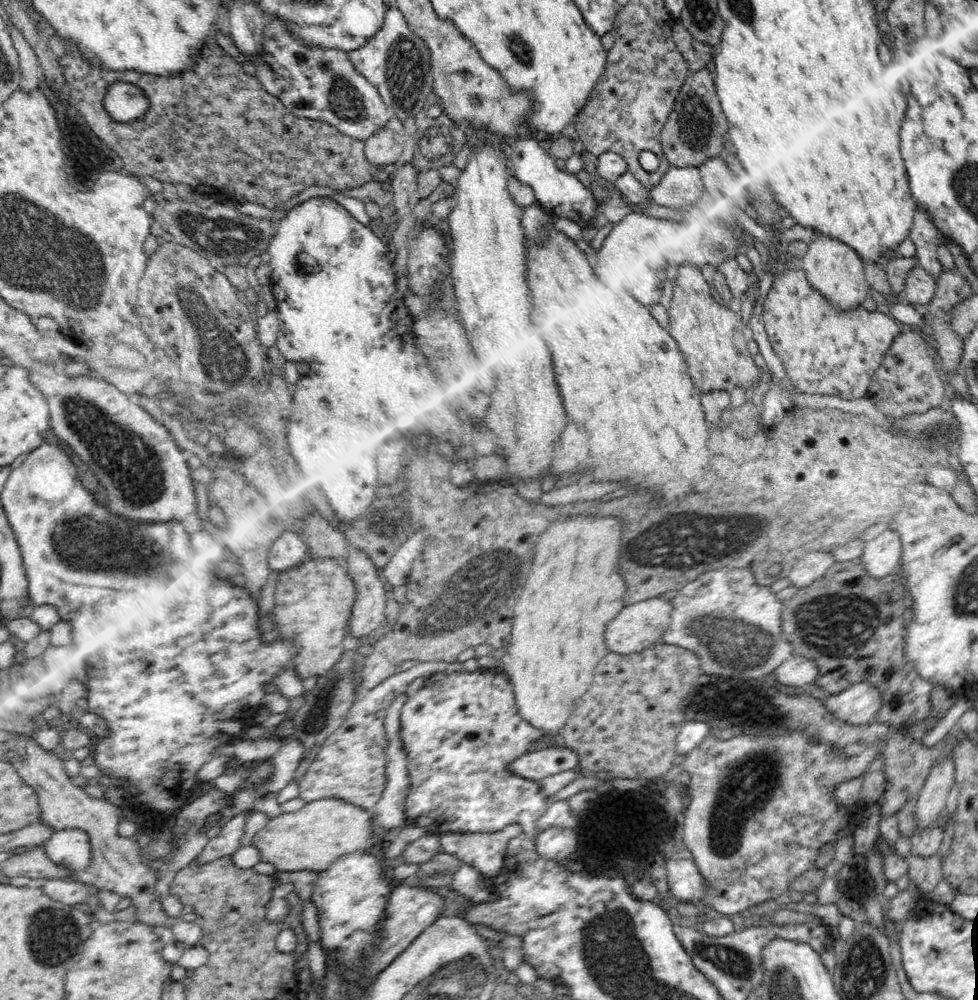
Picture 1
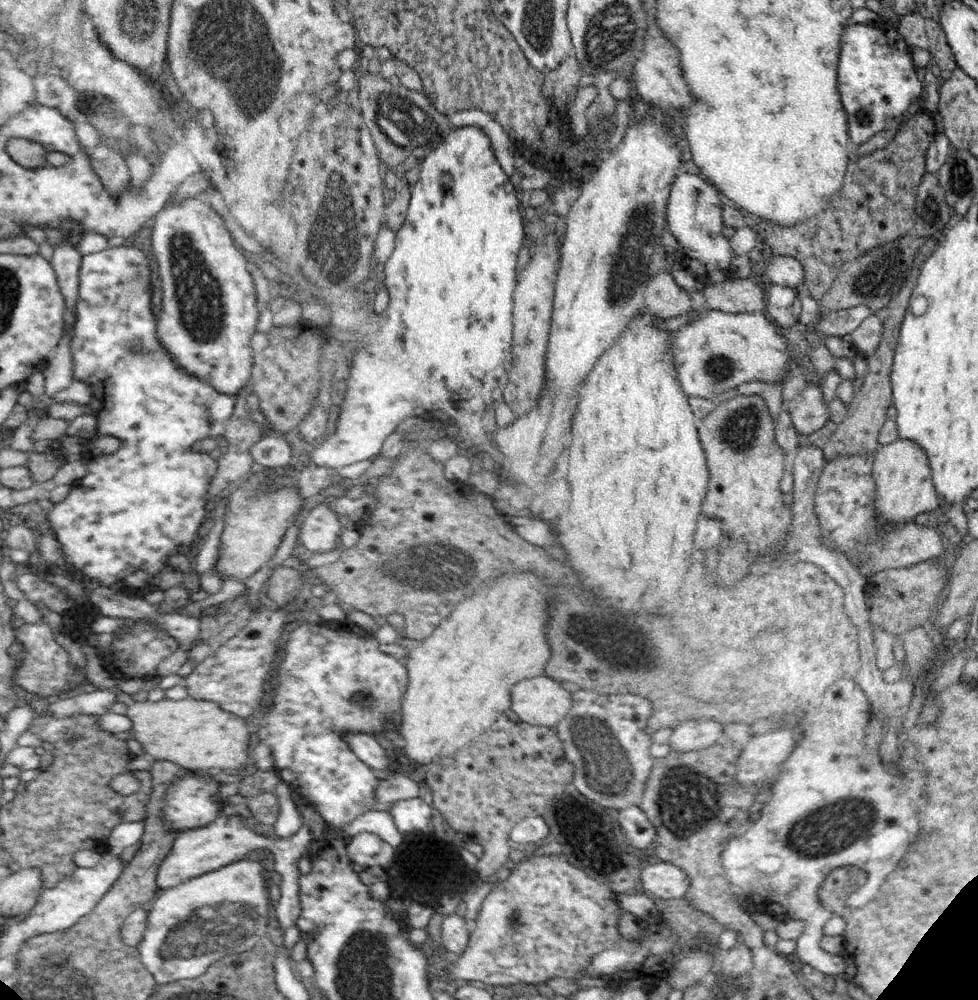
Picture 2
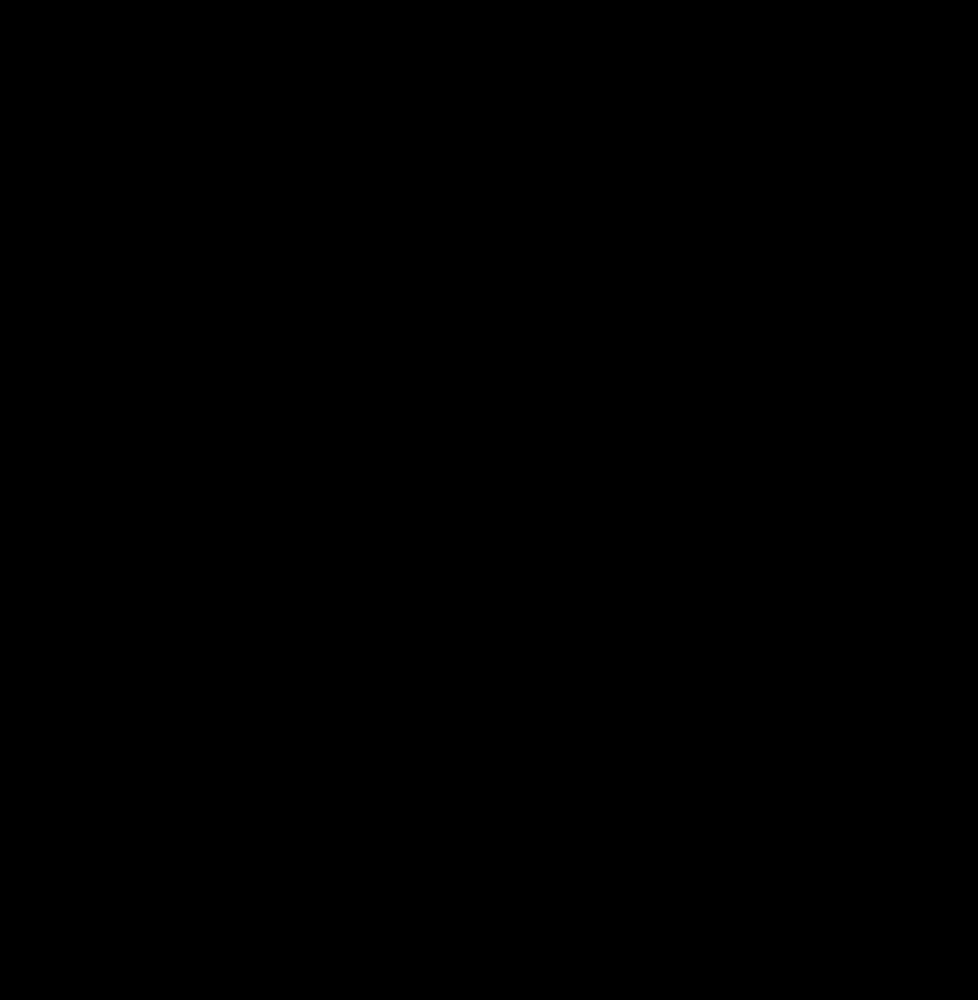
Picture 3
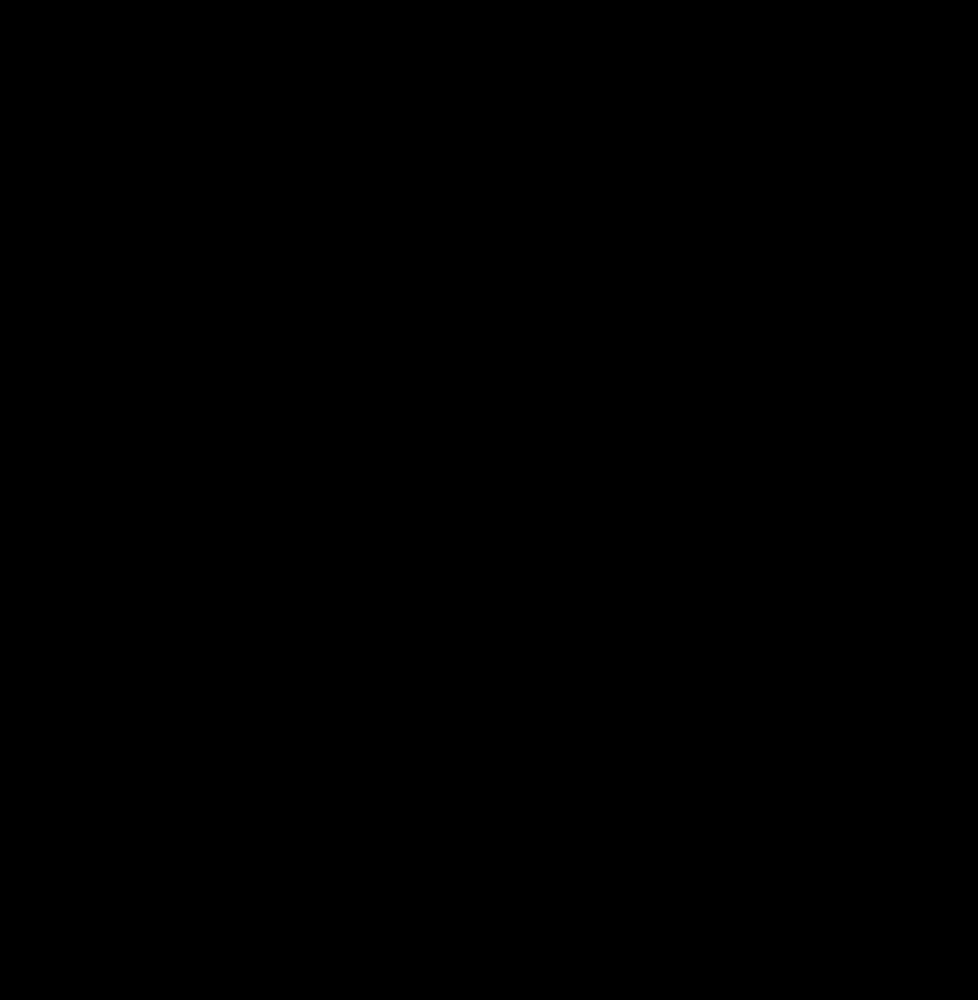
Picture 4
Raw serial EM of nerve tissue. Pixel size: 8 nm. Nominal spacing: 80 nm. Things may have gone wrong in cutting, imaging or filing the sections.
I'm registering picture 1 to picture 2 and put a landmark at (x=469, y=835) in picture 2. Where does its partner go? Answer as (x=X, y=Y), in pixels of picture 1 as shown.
(x=639, y=779)

